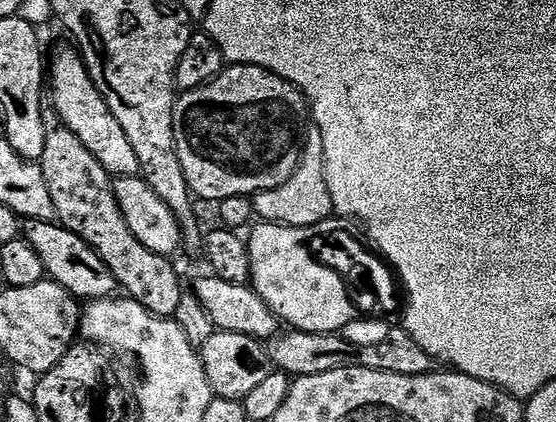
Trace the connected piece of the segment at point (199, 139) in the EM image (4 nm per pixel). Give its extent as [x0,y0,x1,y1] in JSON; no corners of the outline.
[173,65,310,203]

